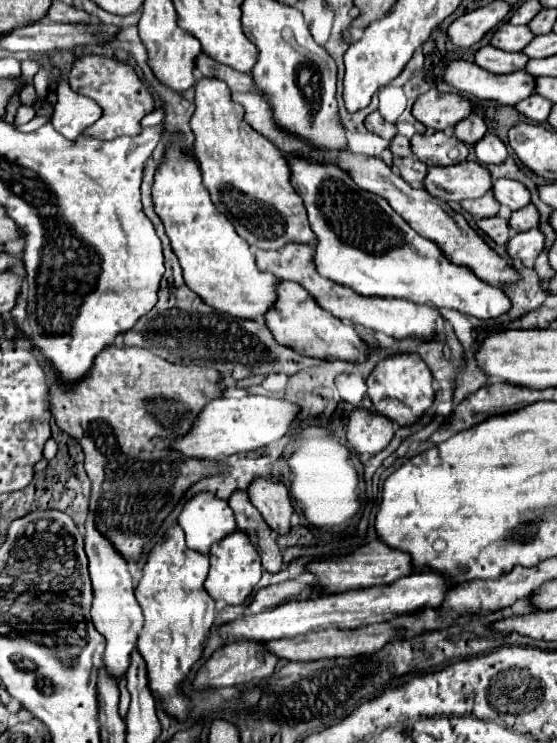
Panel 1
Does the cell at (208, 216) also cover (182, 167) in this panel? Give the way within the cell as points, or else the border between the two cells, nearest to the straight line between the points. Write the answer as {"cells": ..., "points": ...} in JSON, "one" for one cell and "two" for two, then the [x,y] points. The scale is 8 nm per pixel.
{"cells":"one","points":[[207,205]]}

